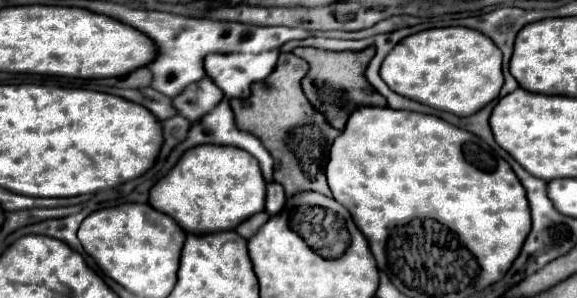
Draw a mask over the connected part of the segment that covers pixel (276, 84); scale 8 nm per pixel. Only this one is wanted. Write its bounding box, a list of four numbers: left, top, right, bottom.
[230,53,340,197]

